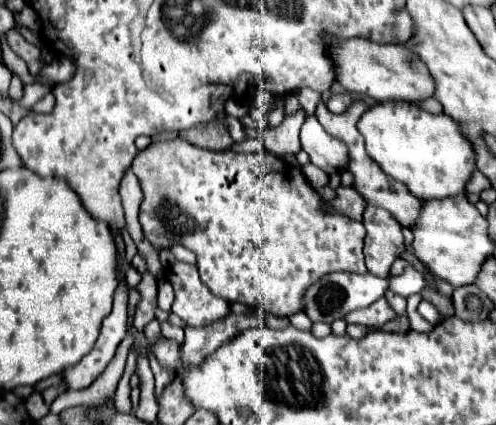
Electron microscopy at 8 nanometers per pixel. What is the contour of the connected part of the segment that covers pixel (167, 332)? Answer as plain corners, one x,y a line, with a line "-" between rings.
162,322
162,336
168,340
176,340
178,344
184,342
184,328
180,326
170,326
168,322

